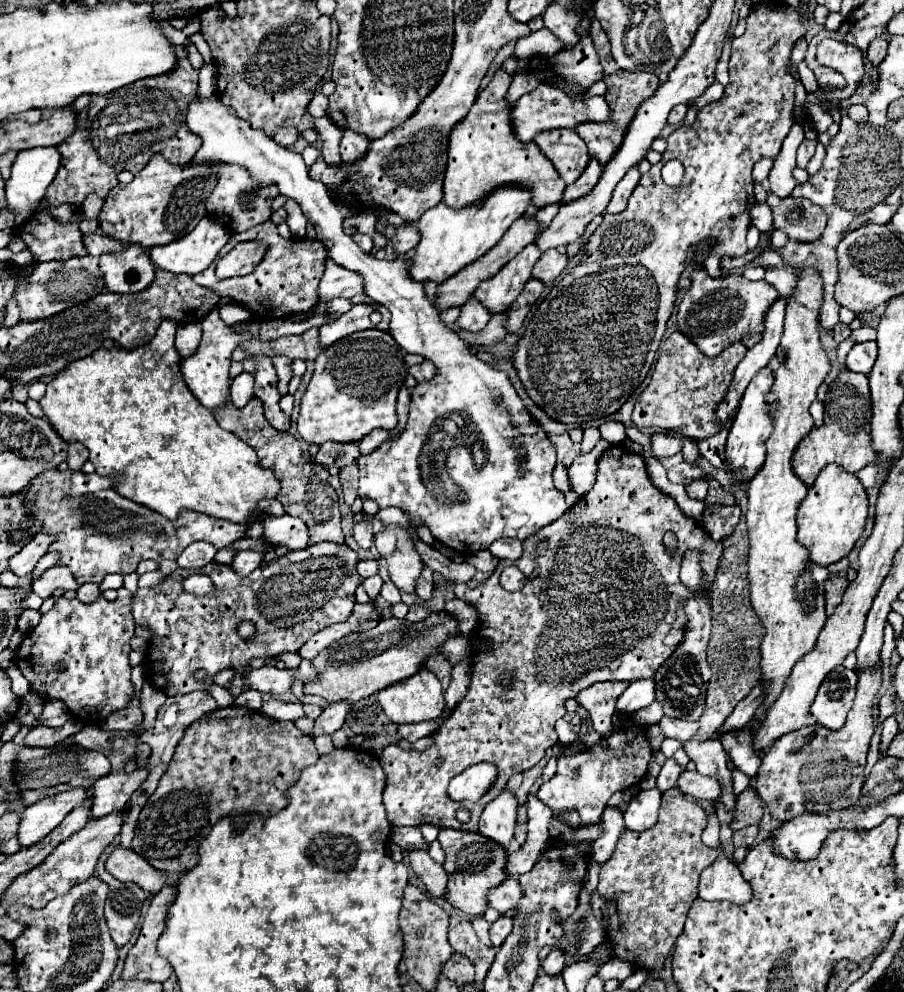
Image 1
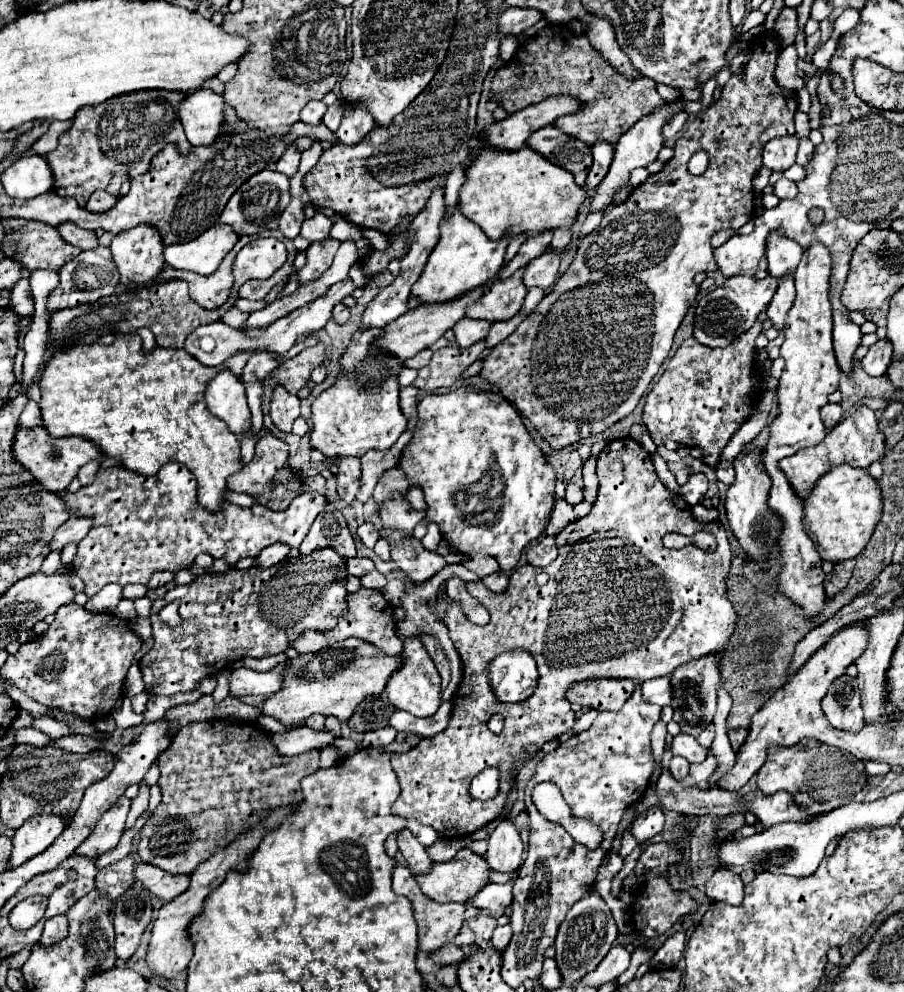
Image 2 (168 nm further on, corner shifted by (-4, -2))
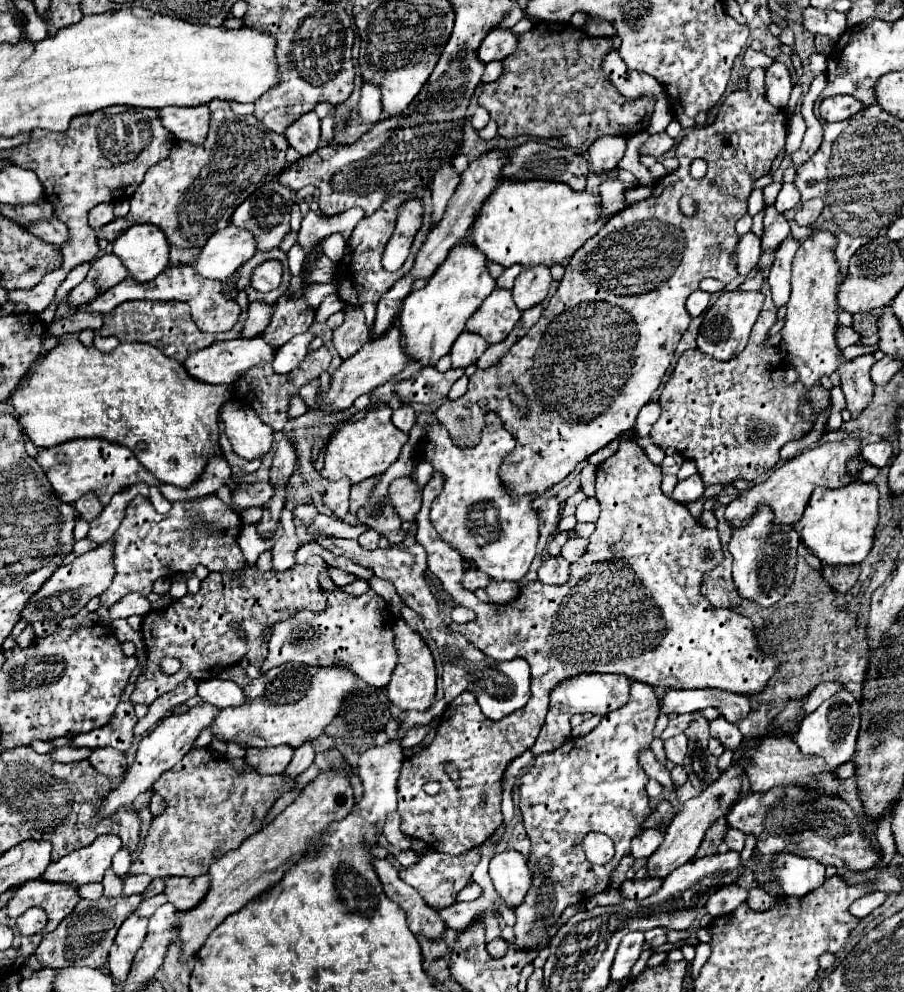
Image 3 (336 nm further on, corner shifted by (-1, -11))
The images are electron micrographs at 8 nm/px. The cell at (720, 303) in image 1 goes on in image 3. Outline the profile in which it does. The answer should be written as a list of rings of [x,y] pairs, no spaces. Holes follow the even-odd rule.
[[[739,289],[721,291],[721,295],[703,315],[703,323],[697,335],[697,349],[719,361],[727,361],[735,357],[747,345],[751,327],[763,307],[763,301],[765,301],[765,295],[761,291],[739,291]]]

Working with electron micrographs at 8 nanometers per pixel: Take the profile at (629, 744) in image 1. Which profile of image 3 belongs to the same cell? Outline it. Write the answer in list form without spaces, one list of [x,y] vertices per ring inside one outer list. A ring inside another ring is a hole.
[[[631,683],[631,697],[621,709],[607,713],[589,735],[579,739],[569,739],[559,749],[537,755],[531,769],[521,775],[519,809],[523,815],[525,831],[531,839],[531,855],[527,865],[533,879],[531,879],[531,889],[527,891],[523,903],[513,909],[517,923],[513,927],[515,941],[511,945],[515,949],[537,951],[539,943],[547,939],[549,929],[561,919],[561,913],[571,903],[579,903],[581,897],[589,897],[605,891],[609,887],[609,877],[617,867],[617,863],[621,861],[621,857],[629,855],[631,839],[641,831],[641,823],[651,813],[649,797],[645,791],[649,777],[639,765],[639,753],[643,749],[649,749],[653,741],[653,729],[655,729],[657,717],[659,717],[659,709],[657,709],[657,697],[653,687],[645,683]],[[589,831],[605,833],[615,843],[615,855],[607,865],[579,865],[579,863],[587,863],[579,845]]]

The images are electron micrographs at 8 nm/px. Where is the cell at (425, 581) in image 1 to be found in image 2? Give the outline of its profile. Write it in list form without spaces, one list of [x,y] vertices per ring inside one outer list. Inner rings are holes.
[[[384,530],[380,534],[382,534],[382,538],[386,538],[390,542],[392,560],[416,584],[426,582],[428,578],[432,578],[436,572],[440,572],[446,566],[442,556],[426,550],[422,546],[422,542],[416,538],[404,540],[404,536],[388,536],[388,532],[384,532]]]

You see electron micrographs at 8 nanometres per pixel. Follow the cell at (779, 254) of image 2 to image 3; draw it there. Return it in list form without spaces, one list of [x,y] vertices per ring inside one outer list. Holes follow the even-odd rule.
[[[773,207],[765,209],[765,229],[761,235],[761,249],[765,251],[777,251],[783,239],[789,235],[789,223],[781,213],[777,213]]]

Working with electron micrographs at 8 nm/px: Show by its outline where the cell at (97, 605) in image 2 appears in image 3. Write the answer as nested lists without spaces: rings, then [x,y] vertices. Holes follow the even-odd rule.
[[[129,593],[109,607],[109,623],[113,623],[115,619],[127,619],[131,615],[147,615],[149,609],[151,603],[141,593]]]

